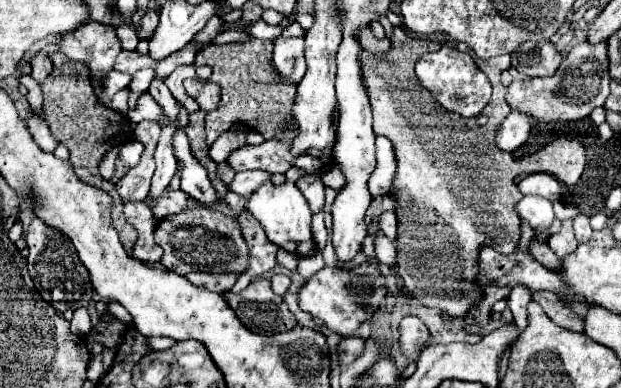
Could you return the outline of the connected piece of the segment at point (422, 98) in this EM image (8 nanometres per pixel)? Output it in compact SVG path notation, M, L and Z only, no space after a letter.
M395 27L389 39L393 43L389 55L377 59L369 51L365 51L361 65L363 65L365 85L369 89L369 101L373 107L373 131L377 135L385 135L391 139L397 157L397 173L391 189L391 195L401 205L397 209L399 229L395 241L397 273L403 279L403 287L415 297L419 305L437 307L453 319L465 319L469 311L483 301L483 287L477 283L479 251L483 247L493 247L503 255L517 251L519 215L515 207L523 195L515 179L521 179L523 175L529 173L543 171L555 175L565 185L575 185L583 173L585 149L575 137L553 137L553 141L549 141L549 145L543 145L539 153L523 157L521 169L517 169L517 157L513 153L505 153L503 149L497 149L495 143L495 135L501 121L505 121L505 117L511 113L505 101L507 87L503 87L501 83L501 73L509 69L509 63L505 59L495 59L495 77L499 77L499 93L493 93L491 103L487 103L487 107L483 109L485 123L481 127L477 125L477 119L465 119L457 113L445 111L441 105L435 103L429 91L417 83L415 63L423 53L441 49L441 43L411 37L403 27Z

